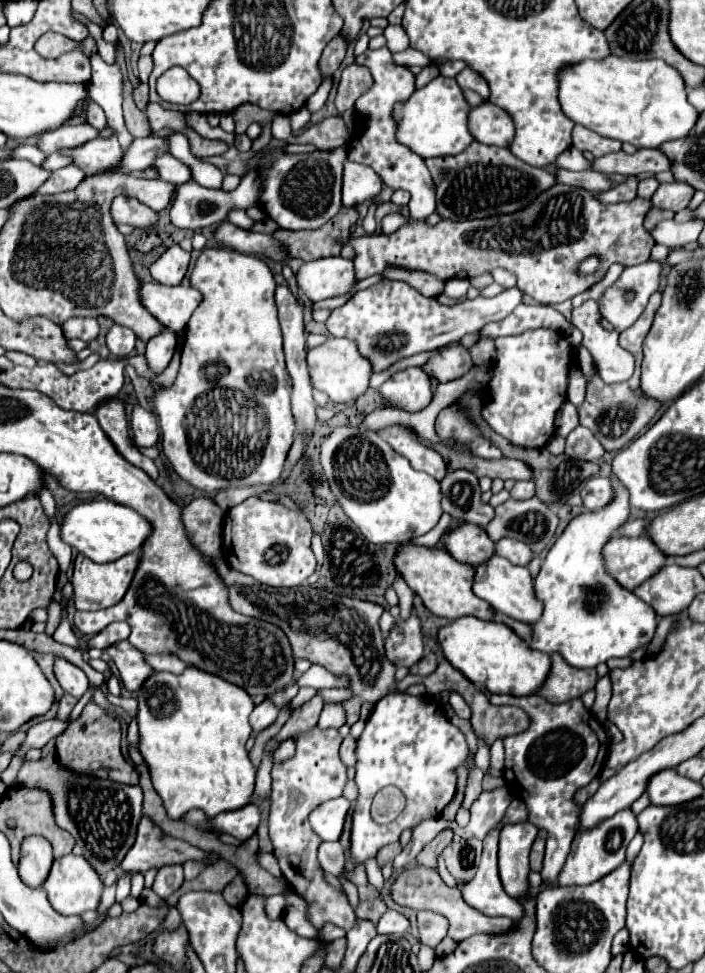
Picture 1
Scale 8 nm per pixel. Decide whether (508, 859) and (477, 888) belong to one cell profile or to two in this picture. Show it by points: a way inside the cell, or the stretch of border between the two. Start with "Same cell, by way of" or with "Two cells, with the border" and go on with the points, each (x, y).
Two cells, with the border (500, 829), (498, 841), (499, 876), (504, 884), (505, 892), (513, 898), (522, 900)

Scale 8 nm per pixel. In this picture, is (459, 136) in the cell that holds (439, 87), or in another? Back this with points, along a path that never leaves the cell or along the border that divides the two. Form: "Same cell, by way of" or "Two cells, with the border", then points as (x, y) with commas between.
Same cell, by way of (447, 112)

